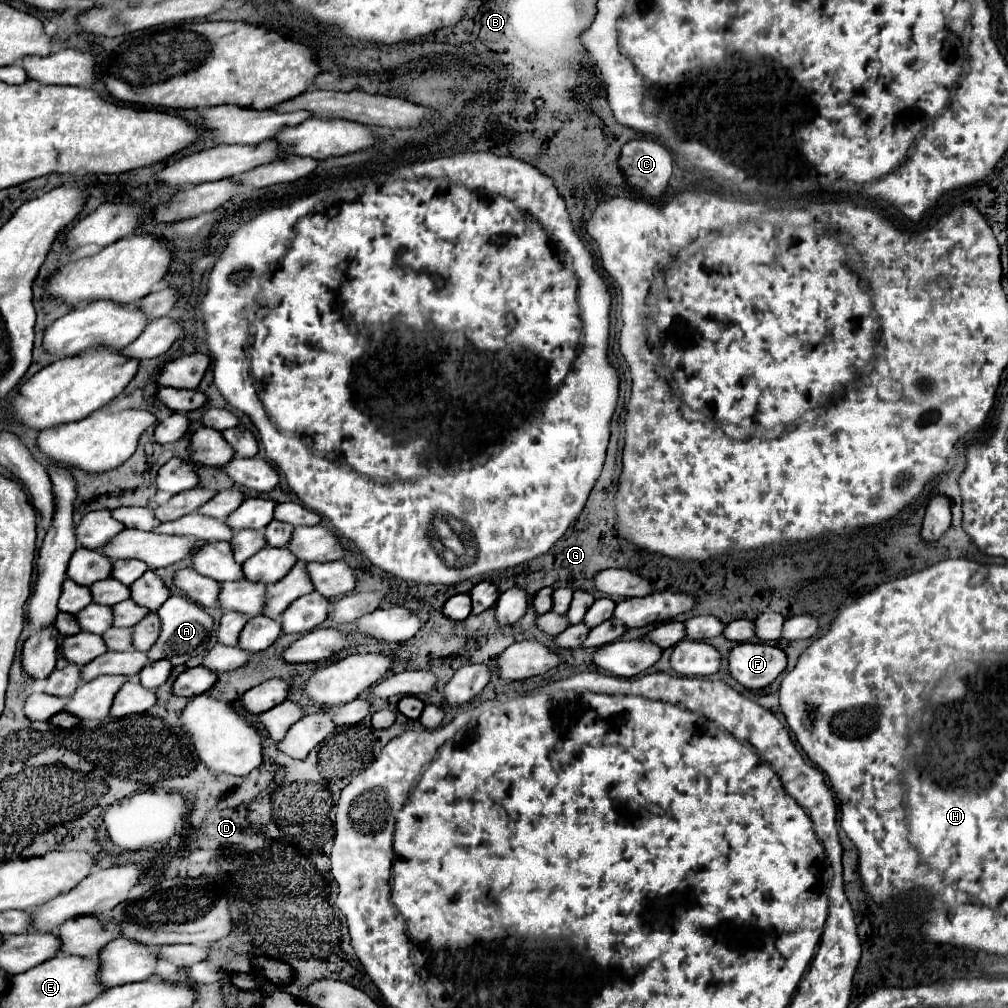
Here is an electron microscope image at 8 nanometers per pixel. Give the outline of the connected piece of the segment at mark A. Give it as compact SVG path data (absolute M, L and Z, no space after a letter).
M170 596L160 608L158 608L158 616L162 620L162 632L158 642L148 650L148 658L150 662L156 660L170 660L174 666L186 664L190 658L194 658L196 654L204 652L210 644L210 638L214 634L214 620L210 614L204 612L204 608L196 606L196 602L192 602L190 598L182 596Z

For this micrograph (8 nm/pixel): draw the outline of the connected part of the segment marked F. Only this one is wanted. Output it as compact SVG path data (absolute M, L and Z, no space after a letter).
M738 644L730 656L732 676L746 688L764 688L786 668L784 650L770 644Z

